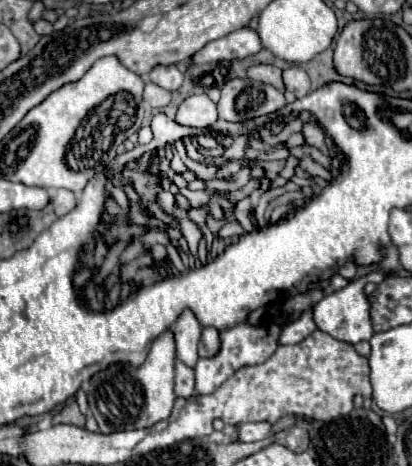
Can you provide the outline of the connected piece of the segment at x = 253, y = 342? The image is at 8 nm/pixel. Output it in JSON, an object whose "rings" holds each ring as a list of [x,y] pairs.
{"rings":[[[247,322],[221,332],[221,350],[213,358],[199,358],[195,364],[195,392],[197,394],[213,394],[231,374],[235,374],[243,366],[261,364],[265,362],[275,350],[277,350],[277,338],[279,338],[281,326],[277,324],[265,324],[263,326],[249,326]]]}

